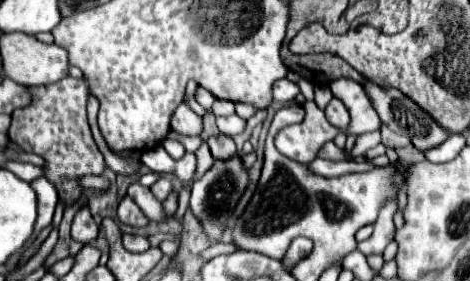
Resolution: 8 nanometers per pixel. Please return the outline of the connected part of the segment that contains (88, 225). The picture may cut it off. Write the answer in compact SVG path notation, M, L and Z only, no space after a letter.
M83 207L77 215L75 215L75 219L73 219L73 227L71 227L71 237L75 239L75 241L79 241L79 243L91 243L91 241L95 241L97 239L97 235L99 235L99 227L97 227L97 223L93 221L93 217L91 217L91 213L89 213L89 209L87 207Z

